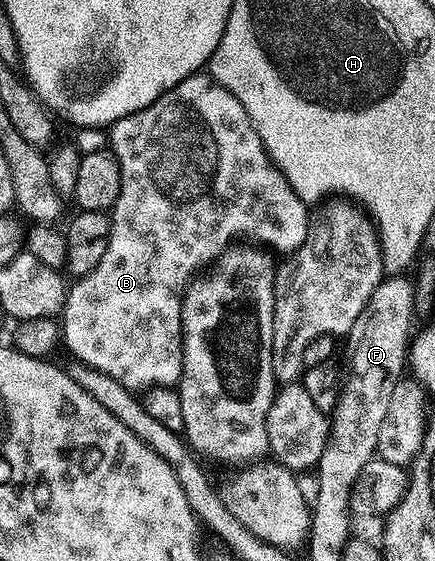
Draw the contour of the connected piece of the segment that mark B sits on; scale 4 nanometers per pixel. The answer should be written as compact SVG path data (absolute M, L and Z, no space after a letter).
M206 72L188 76L183 82L176 84L168 92L164 92L148 108L137 110L134 114L124 116L119 122L113 123L108 130L108 146L120 166L120 192L110 214L108 248L104 248L104 256L100 256L100 264L96 264L92 272L81 275L75 281L78 283L75 286L73 283L67 289L66 302L62 305L60 315L60 338L64 346L75 354L74 358L79 363L115 378L128 391L170 388L182 377L182 296L186 293L186 286L190 283L190 279L195 277L196 271L213 263L214 259L219 258L227 250L232 240L241 239L238 238L241 234L246 237L243 239L263 244L274 252L277 250L297 251L306 239L306 231L312 225L311 219L309 217L306 219L308 206L300 200L300 196L296 196L292 184L288 184L286 177L270 159L256 128L250 123L244 104L240 104L240 100L236 100L232 92L225 90Z

